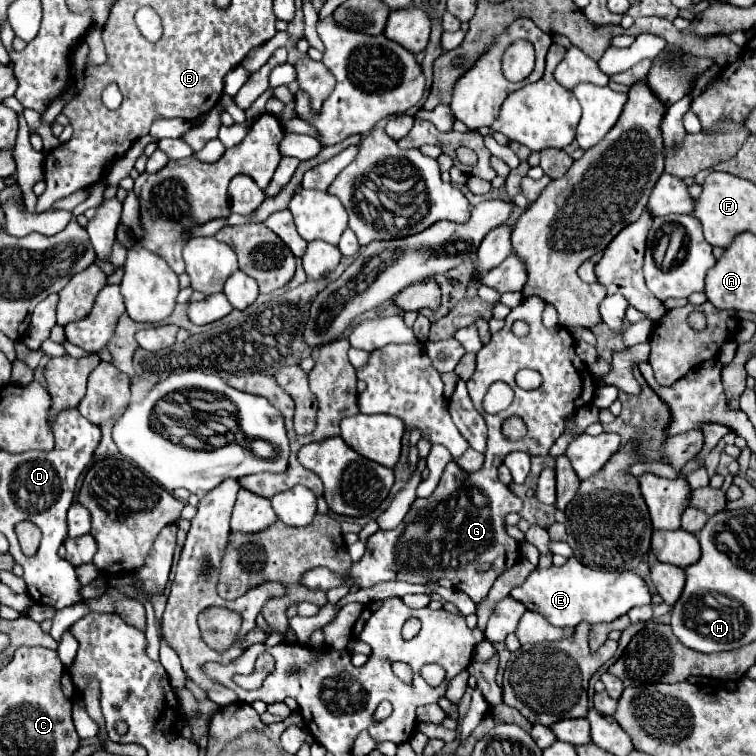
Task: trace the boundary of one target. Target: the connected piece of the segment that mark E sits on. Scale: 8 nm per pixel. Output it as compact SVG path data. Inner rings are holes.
M571 557L563 567L551 565L549 569L535 569L527 581L511 591L511 597L521 601L529 611L541 613L555 627L577 627L581 621L591 625L613 621L625 615L631 607L649 605L651 593L647 583L631 573L617 571L593 571Z

